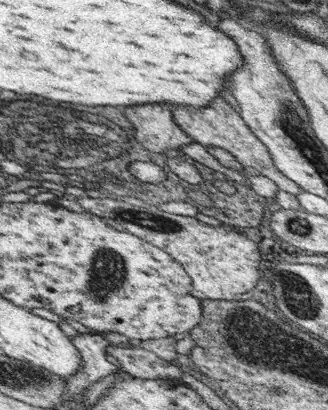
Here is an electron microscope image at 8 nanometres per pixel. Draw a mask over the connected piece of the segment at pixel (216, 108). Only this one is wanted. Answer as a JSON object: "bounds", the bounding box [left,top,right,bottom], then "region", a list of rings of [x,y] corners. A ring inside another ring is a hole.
{"bounds":[174,97,303,196],"region":[[[216,97],[210,105],[206,105],[202,109],[194,109],[194,107],[174,109],[174,121],[184,132],[188,132],[188,135],[194,138],[194,142],[198,142],[206,148],[212,146],[230,152],[243,166],[258,169],[261,175],[270,178],[279,189],[286,191],[286,193],[295,196],[302,193],[303,189],[297,183],[278,171],[268,148],[254,135],[240,113],[234,111],[222,97]]]}

